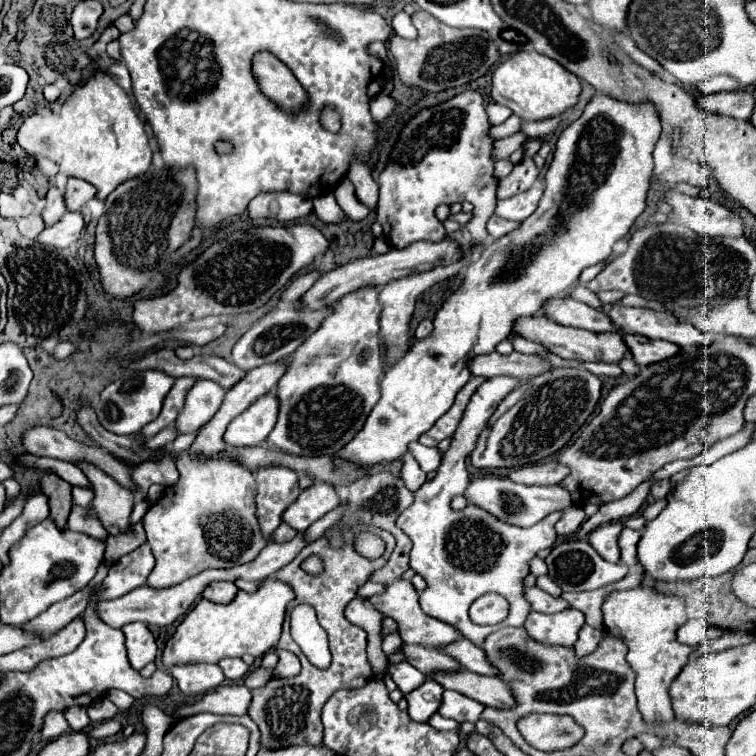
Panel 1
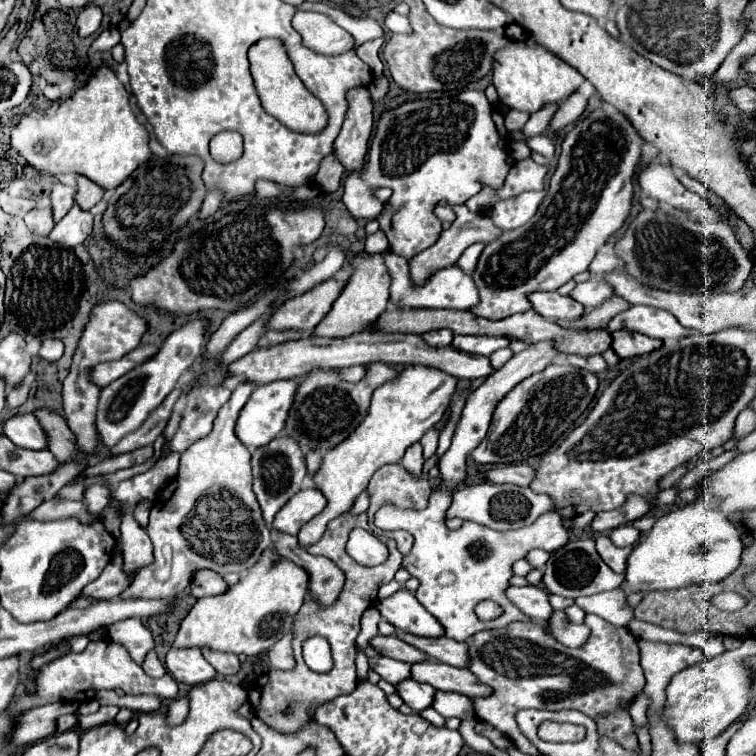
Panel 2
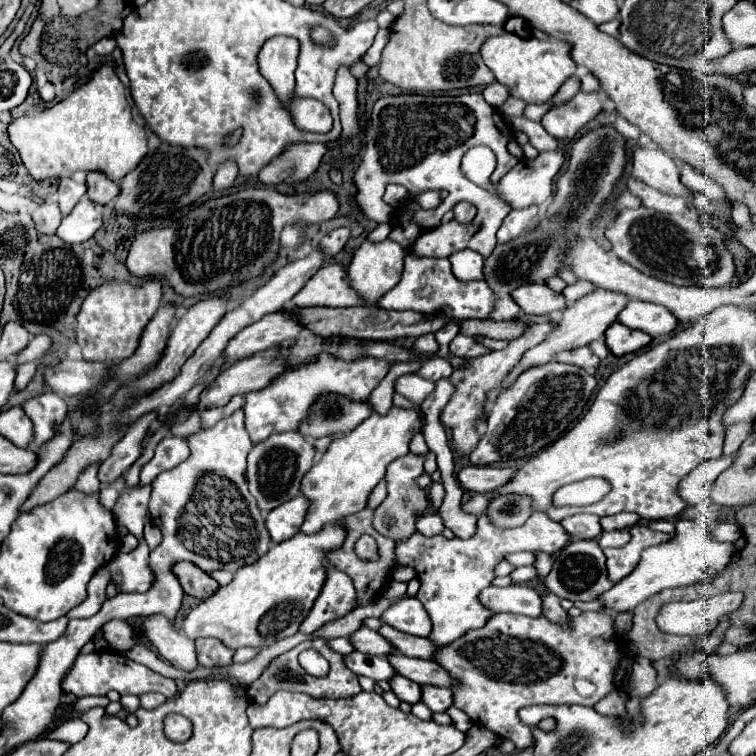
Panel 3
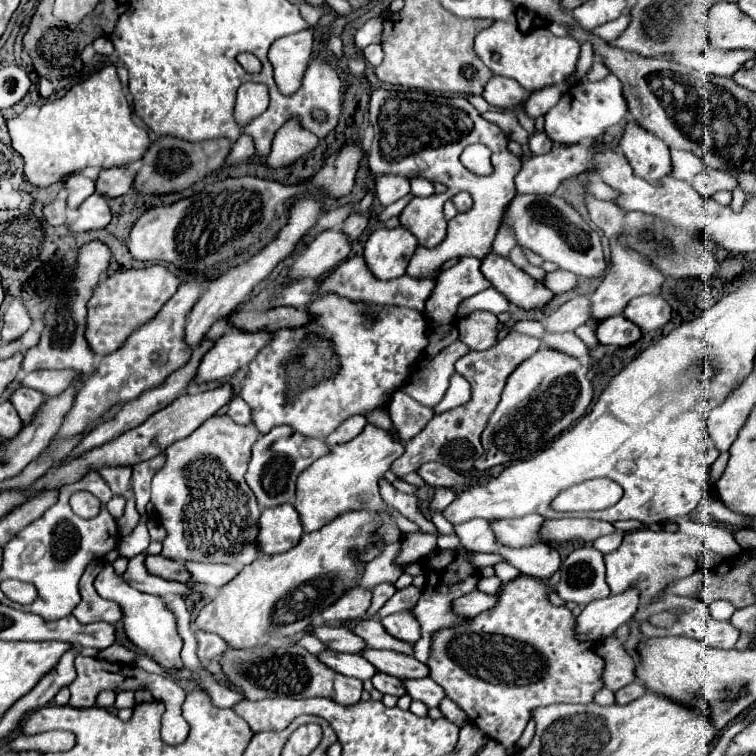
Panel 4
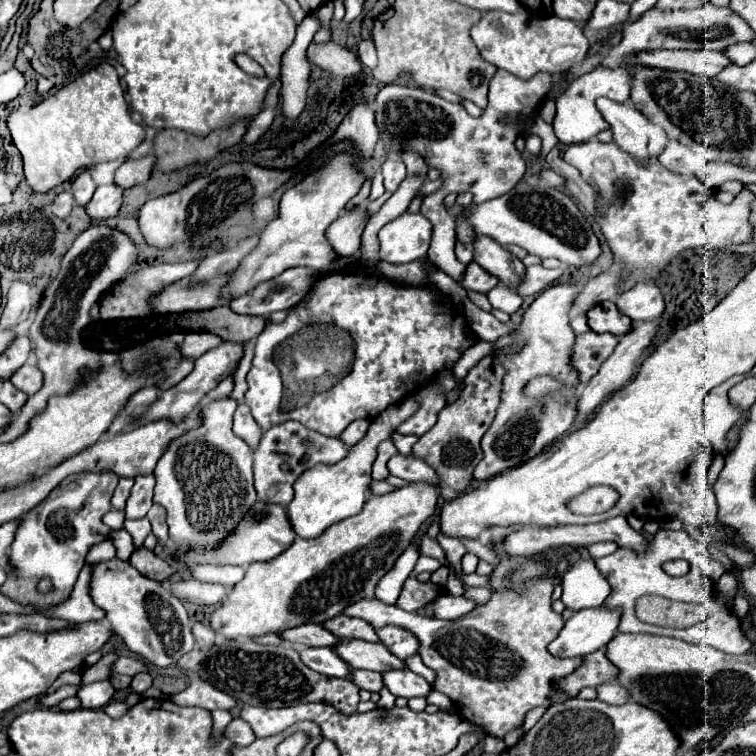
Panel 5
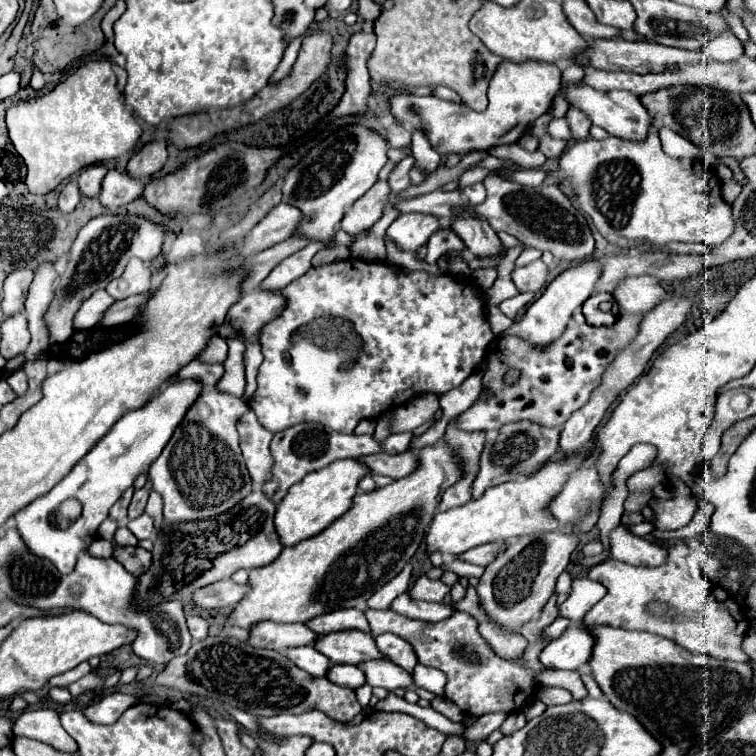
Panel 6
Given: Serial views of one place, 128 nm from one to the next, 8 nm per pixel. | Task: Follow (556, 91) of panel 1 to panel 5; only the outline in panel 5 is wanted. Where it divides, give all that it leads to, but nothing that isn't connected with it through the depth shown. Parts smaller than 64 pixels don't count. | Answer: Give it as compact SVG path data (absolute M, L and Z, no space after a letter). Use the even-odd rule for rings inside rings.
M522 8L514 14L484 12L472 27L471 37L484 60L520 78L530 78L536 72L560 74L570 70L576 64L582 64L590 48L582 28L572 24L572 20L564 20L560 16L542 16L538 12L528 12L528 8Z

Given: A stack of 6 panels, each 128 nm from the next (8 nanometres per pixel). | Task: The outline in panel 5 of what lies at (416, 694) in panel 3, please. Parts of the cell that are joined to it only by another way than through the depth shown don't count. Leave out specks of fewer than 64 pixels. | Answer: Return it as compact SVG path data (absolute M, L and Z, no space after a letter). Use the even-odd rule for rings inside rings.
M352 670L352 682L358 688L370 690L370 692L380 692L384 688L380 672L370 672L370 670Z

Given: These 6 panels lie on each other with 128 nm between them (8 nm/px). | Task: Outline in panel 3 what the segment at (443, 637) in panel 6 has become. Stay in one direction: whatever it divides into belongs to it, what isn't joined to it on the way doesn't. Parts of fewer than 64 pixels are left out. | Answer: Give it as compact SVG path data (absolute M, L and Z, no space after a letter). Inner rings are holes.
M328 566L328 578L322 588L322 594L318 596L312 612L300 624L300 632L310 634L324 626L326 622L346 616L354 608L356 608L356 588L352 588L352 580L344 572ZM588 612L568 622L548 622L546 616L530 618L520 614L492 614L484 628L466 632L460 640L440 648L436 652L436 664L440 664L456 684L452 686L454 706L464 710L474 724L490 728L502 740L514 742L516 750L532 744L532 728L524 726L518 718L518 710L532 704L582 704L594 706L610 690L614 690L614 670L620 660L620 638L612 628L614 618L606 612ZM582 684L592 686L590 692L580 690Z

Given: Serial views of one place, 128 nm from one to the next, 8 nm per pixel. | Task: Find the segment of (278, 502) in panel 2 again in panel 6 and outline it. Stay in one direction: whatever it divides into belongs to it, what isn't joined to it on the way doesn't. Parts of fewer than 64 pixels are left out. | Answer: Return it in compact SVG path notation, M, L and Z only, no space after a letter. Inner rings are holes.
M302 422L294 424L292 428L286 428L282 432L276 432L270 444L270 452L274 456L274 468L272 468L272 480L262 486L264 494L272 502L280 502L288 488L298 484L306 474L316 472L324 466L328 466L334 460L340 458L356 458L356 456L366 456L366 454L378 454L382 452L382 442L378 442L374 436L356 436L356 434L340 434L330 428L324 428L322 424L316 422Z

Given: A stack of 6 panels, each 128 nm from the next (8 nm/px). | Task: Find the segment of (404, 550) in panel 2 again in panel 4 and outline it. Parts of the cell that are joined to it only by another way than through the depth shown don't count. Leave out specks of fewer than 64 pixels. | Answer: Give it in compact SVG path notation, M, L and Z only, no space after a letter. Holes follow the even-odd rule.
M580 294L564 302L546 320L548 332L568 332L576 330L580 324L588 322L588 294ZM512 332L488 350L468 352L466 356L462 356L456 362L456 372L462 374L472 384L472 398L454 410L436 414L434 420L430 420L428 426L418 436L414 436L412 440L406 442L404 454L392 464L392 470L396 472L396 476L402 478L408 472L414 472L416 468L420 468L420 464L432 462L432 460L452 468L454 472L472 470L474 462L484 454L482 444L480 444L480 434L486 428L486 422L488 422L490 414L494 412L496 404L500 402L500 394L506 386L508 376L516 370L516 366L520 362L530 358L540 346L542 346L542 342L538 338Z

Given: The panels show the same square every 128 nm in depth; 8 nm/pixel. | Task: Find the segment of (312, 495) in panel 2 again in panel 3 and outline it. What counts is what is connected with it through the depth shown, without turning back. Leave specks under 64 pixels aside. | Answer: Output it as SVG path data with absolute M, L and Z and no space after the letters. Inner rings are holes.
M302 494L298 498L288 500L288 504L274 508L266 516L266 526L268 526L272 542L280 544L284 540L290 540L294 534L298 534L304 522L306 510L308 510L308 500Z

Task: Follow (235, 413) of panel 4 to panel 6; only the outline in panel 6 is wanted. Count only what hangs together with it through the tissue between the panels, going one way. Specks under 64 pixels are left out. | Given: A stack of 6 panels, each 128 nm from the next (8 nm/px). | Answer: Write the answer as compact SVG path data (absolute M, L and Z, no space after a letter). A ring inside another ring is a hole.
M250 410L238 420L238 434L240 434L240 448L246 460L246 468L254 484L266 484L272 478L272 454L270 442L272 432L268 432L258 420L256 414Z

